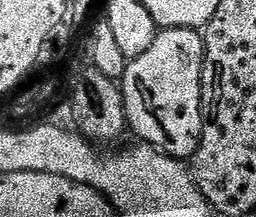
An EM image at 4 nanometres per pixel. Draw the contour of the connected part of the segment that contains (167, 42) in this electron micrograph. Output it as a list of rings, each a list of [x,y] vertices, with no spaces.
[[[166,28],[157,31],[154,42],[146,54],[138,54],[128,62],[122,81],[124,112],[128,116],[128,128],[136,131],[141,141],[160,149],[168,156],[191,158],[196,153],[204,133],[204,102],[202,81],[204,79],[204,38],[194,28]]]

